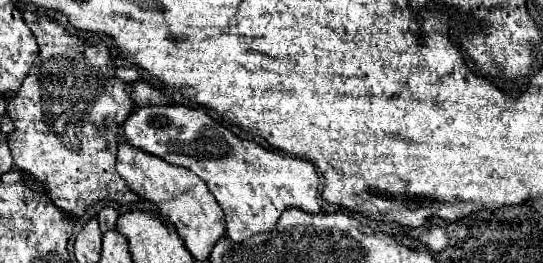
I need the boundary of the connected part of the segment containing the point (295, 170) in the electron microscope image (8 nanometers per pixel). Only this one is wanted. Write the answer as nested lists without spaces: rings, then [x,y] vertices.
[[[164,104],[164,106],[144,106],[134,110],[126,122],[122,124],[122,136],[128,144],[132,144],[134,148],[158,156],[170,164],[176,166],[184,166],[188,170],[192,170],[198,178],[202,178],[208,186],[208,190],[214,194],[214,198],[218,200],[218,204],[224,210],[226,216],[226,236],[240,244],[246,238],[260,234],[260,232],[268,232],[276,226],[280,214],[286,208],[298,208],[302,212],[308,214],[318,214],[320,212],[320,204],[318,204],[318,174],[312,162],[304,160],[304,158],[296,158],[278,150],[266,150],[260,144],[252,142],[252,140],[244,140],[238,138],[236,134],[232,134],[228,128],[224,128],[222,124],[214,122],[210,116],[206,116],[204,110],[198,108],[188,108],[188,106],[178,106],[178,104]]]

